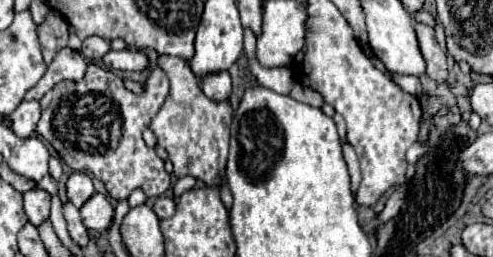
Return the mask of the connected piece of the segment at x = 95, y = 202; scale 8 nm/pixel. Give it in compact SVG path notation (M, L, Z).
M94 194L80 208L80 216L82 216L82 222L84 222L86 228L106 232L108 226L110 226L110 220L114 216L114 208L112 208L112 204L108 202L106 196Z

